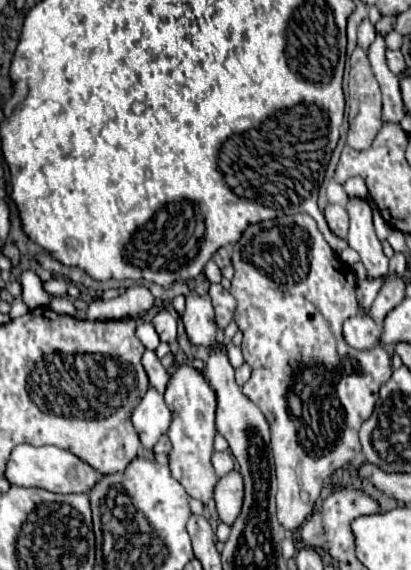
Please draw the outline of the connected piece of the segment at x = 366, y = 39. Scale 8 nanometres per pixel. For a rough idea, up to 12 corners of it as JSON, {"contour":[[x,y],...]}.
{"contour":[[365,18],[357,30],[357,44],[367,50],[375,38],[373,24]]}

